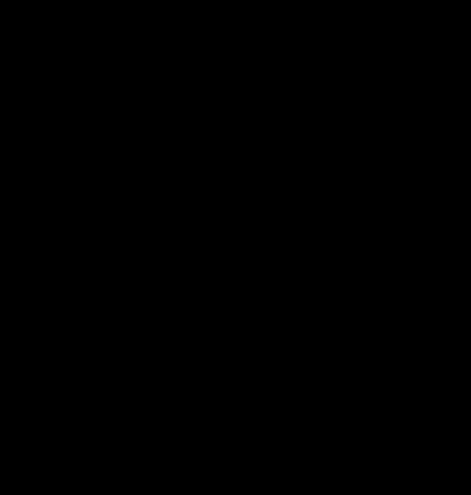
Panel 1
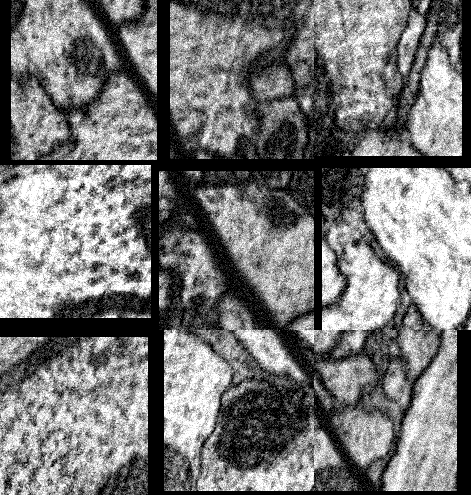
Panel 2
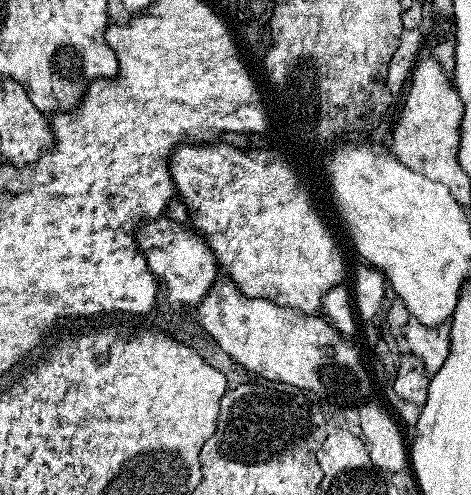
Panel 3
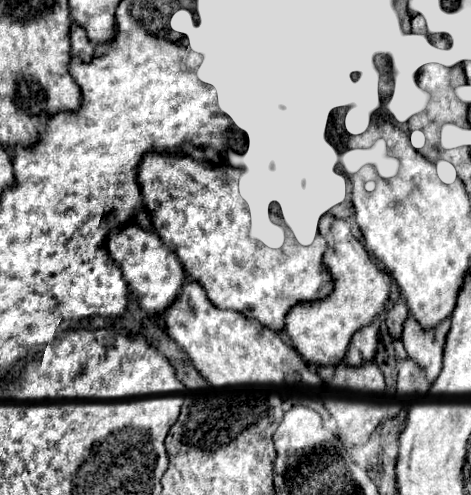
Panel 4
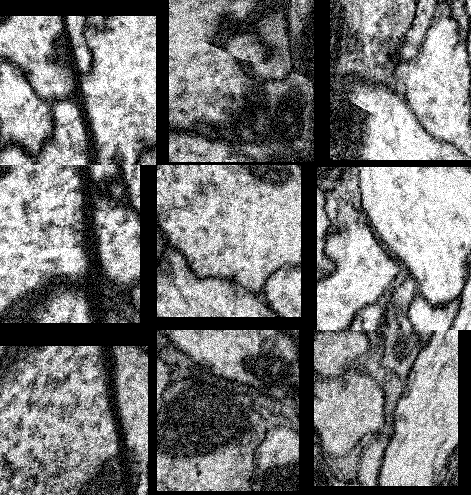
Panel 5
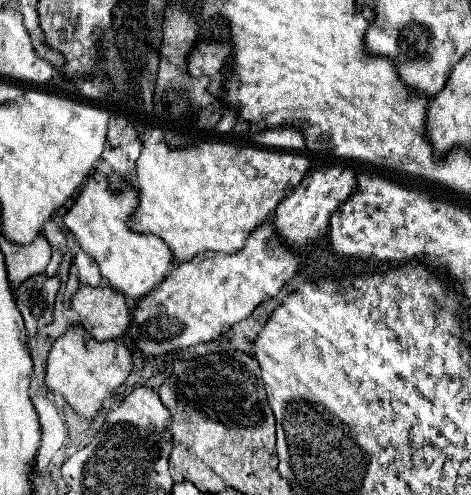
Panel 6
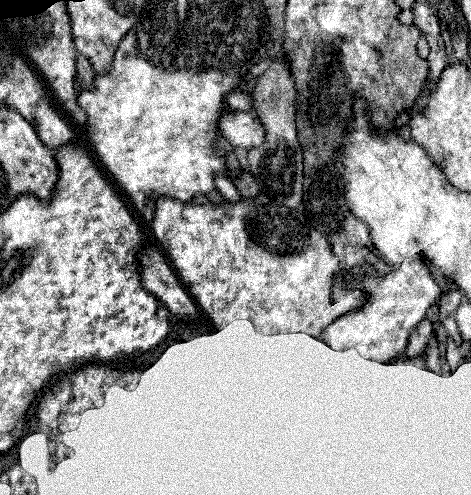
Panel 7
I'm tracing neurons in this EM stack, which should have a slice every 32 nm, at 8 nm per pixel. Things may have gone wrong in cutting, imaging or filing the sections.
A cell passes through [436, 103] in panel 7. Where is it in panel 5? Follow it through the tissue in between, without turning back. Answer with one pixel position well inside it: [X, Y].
[438, 82]

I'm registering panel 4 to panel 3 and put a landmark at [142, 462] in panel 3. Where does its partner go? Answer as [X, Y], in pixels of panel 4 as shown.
[115, 445]

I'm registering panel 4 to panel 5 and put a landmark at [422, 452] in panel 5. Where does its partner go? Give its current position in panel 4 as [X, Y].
[438, 437]

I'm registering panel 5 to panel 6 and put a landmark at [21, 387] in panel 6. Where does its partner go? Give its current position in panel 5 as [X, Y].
[403, 428]

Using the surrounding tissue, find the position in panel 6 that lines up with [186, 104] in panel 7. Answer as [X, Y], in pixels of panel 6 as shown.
[268, 25]

